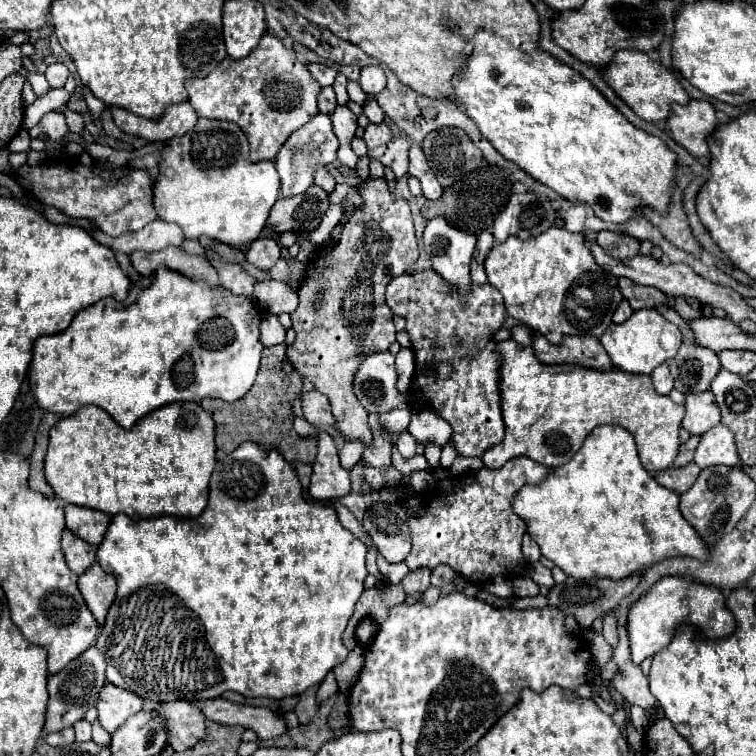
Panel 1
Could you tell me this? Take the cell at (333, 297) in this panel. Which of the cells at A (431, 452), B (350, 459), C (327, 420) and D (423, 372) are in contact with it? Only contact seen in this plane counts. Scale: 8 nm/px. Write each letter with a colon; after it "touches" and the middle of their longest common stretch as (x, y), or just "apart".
A: apart
B: touches (357, 438)
C: touches (330, 405)
D: touches (386, 289)

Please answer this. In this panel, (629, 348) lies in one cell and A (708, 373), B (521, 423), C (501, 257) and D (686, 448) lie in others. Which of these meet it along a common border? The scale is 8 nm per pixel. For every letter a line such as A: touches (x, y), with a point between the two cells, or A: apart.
A: touches (676, 353)
B: touches (632, 372)
C: touches (605, 330)
D: apart

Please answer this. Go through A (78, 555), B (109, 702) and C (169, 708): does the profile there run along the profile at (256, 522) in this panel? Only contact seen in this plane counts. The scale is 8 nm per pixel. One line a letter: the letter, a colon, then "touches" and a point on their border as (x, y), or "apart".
A: touches (96, 553)
B: touches (126, 690)
C: touches (171, 699)

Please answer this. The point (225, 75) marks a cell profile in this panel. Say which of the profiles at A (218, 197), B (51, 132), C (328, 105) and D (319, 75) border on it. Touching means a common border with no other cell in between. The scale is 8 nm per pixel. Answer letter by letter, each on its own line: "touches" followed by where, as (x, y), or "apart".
A: touches (243, 133)
B: apart
C: touches (316, 100)
D: touches (312, 76)

